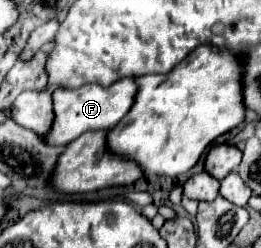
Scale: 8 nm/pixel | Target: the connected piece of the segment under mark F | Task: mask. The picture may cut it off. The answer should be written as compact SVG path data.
M123 78L109 88L97 86L97 84L87 84L77 90L59 88L53 92L53 110L55 110L53 124L45 132L45 136L41 136L41 140L49 142L51 146L65 146L85 132L109 130L129 112L129 108L133 106L135 94L137 94L137 86L133 84L133 78Z

